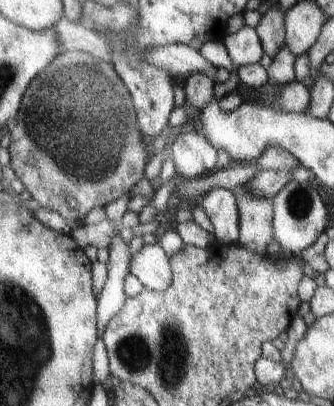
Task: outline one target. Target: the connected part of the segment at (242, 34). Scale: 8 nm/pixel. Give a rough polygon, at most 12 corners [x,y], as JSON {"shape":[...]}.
{"shape":[[256,27],[227,32],[222,43],[237,69],[258,63],[264,44]]}

